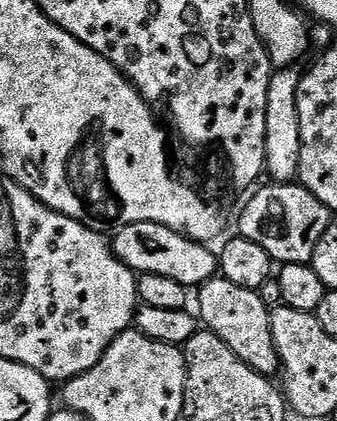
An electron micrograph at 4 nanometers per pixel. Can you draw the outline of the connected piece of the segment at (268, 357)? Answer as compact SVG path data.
M214 278L200 285L197 294L195 304L197 300L200 323L214 332L240 360L247 362L247 366L262 376L272 377L273 371L278 371L279 361L269 325L271 310L262 302L260 291L235 286L235 282L227 282L224 278Z

